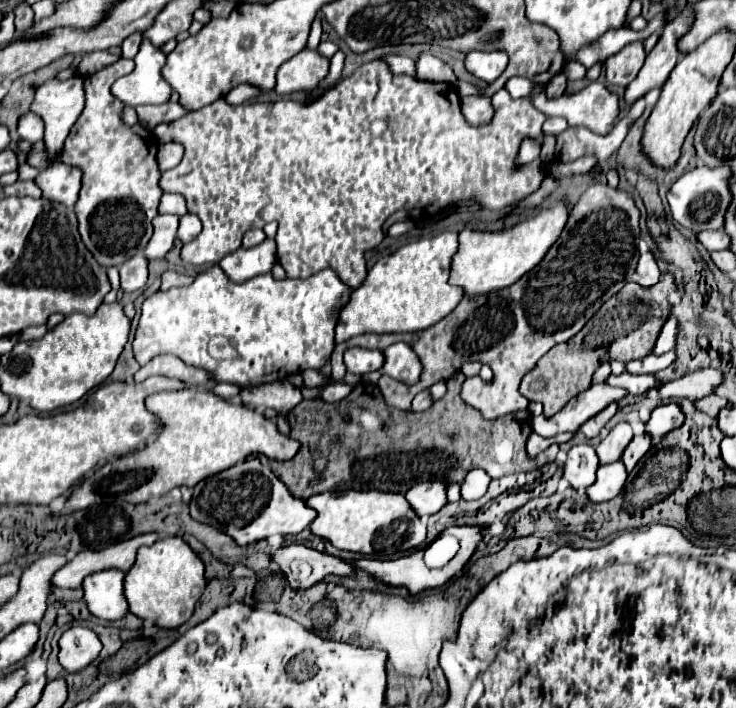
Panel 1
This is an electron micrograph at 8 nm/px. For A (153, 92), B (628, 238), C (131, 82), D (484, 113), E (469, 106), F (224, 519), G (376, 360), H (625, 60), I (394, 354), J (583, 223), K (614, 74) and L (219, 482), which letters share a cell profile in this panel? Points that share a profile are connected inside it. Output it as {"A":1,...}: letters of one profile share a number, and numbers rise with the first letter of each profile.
{"A":1,"B":2,"C":1,"D":3,"E":3,"F":4,"G":5,"H":6,"I":7,"J":2,"K":6,"L":4}

